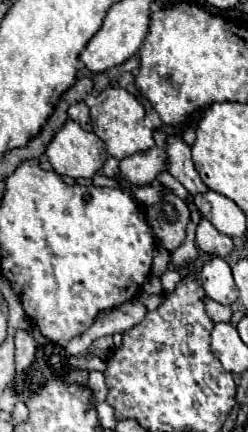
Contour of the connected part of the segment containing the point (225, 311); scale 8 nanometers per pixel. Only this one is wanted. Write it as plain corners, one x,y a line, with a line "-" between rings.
206,300
206,310
208,310
208,316
214,320
214,322
230,322
232,318
232,306
226,306
226,304
218,304
214,300

